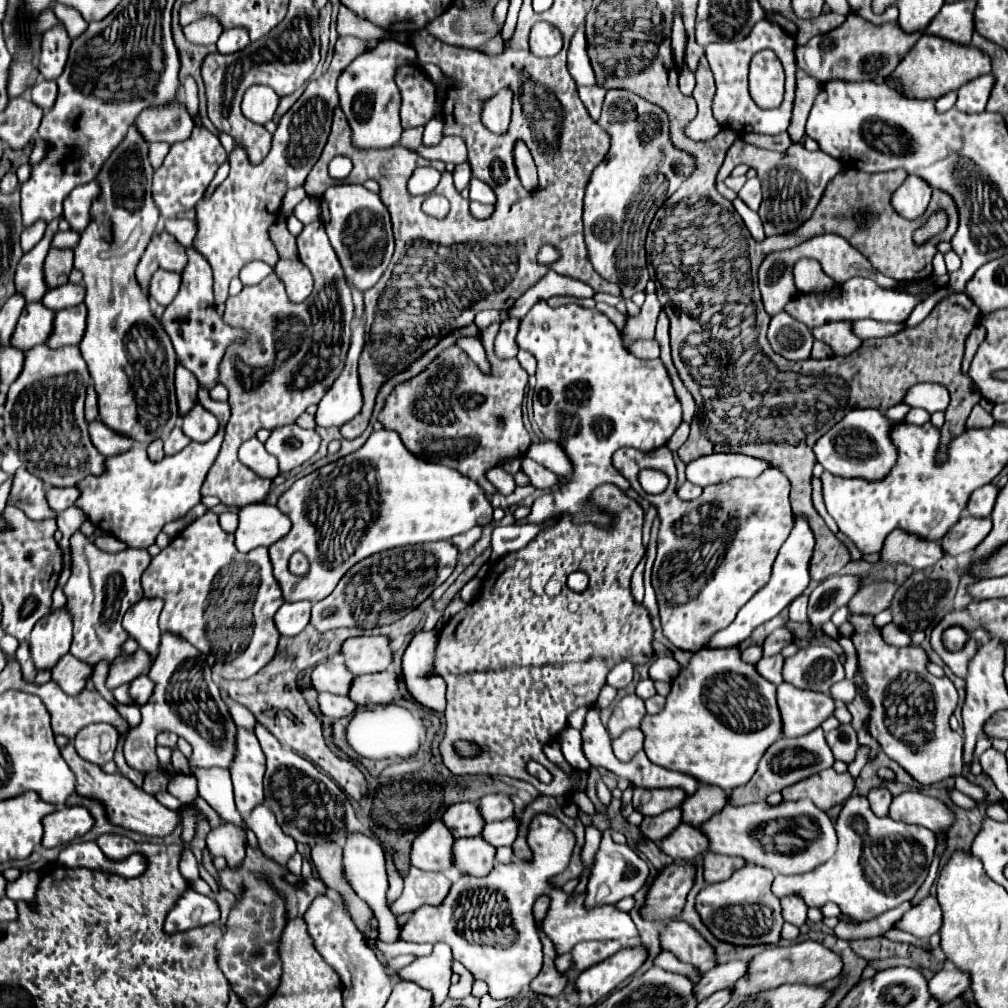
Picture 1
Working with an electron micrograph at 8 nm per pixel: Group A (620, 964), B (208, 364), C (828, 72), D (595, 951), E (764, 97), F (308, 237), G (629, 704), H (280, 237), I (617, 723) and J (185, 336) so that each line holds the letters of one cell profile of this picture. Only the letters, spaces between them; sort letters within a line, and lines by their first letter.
A
B J
C
D
E
F
G I
H

